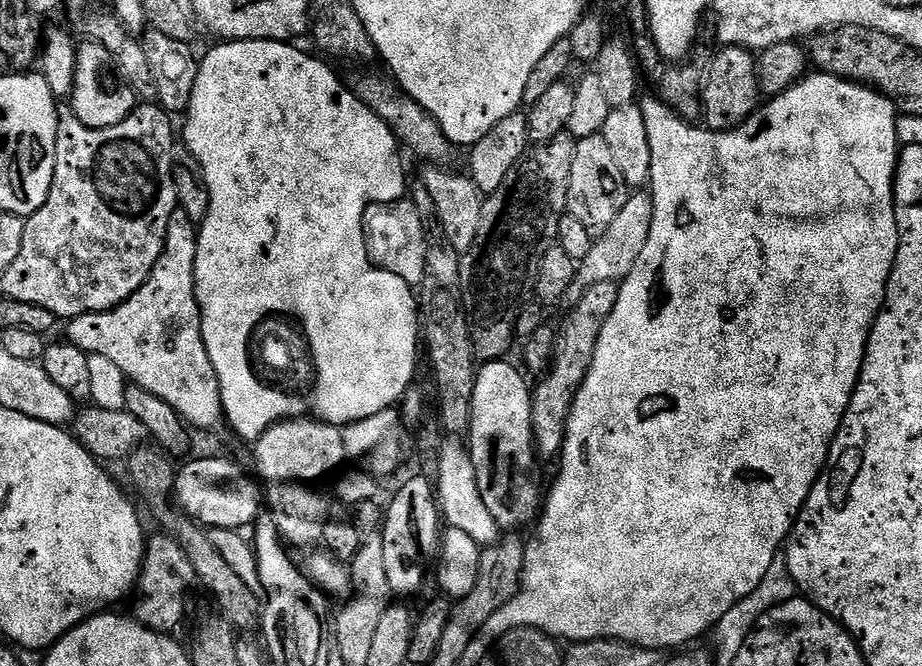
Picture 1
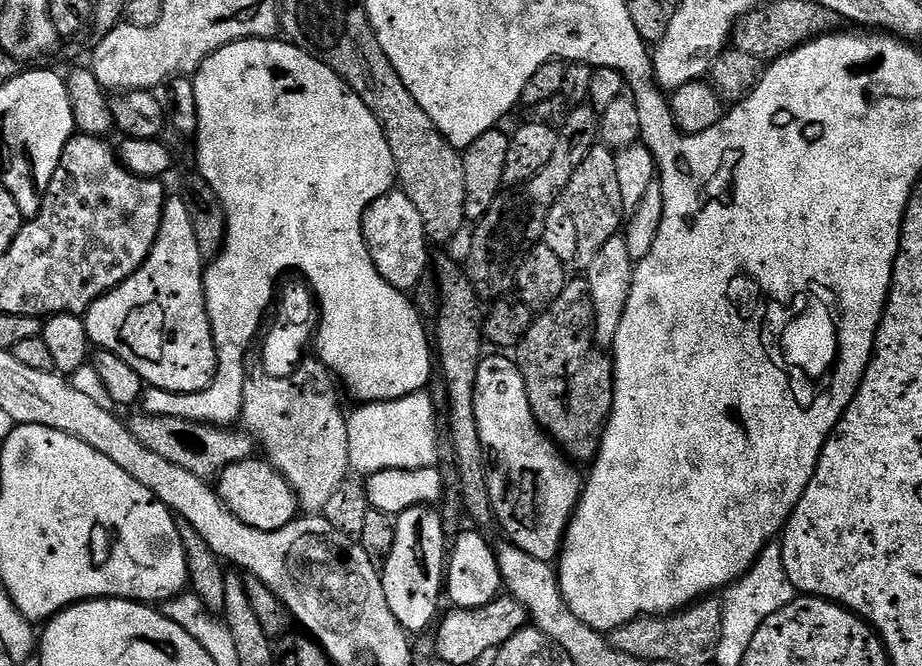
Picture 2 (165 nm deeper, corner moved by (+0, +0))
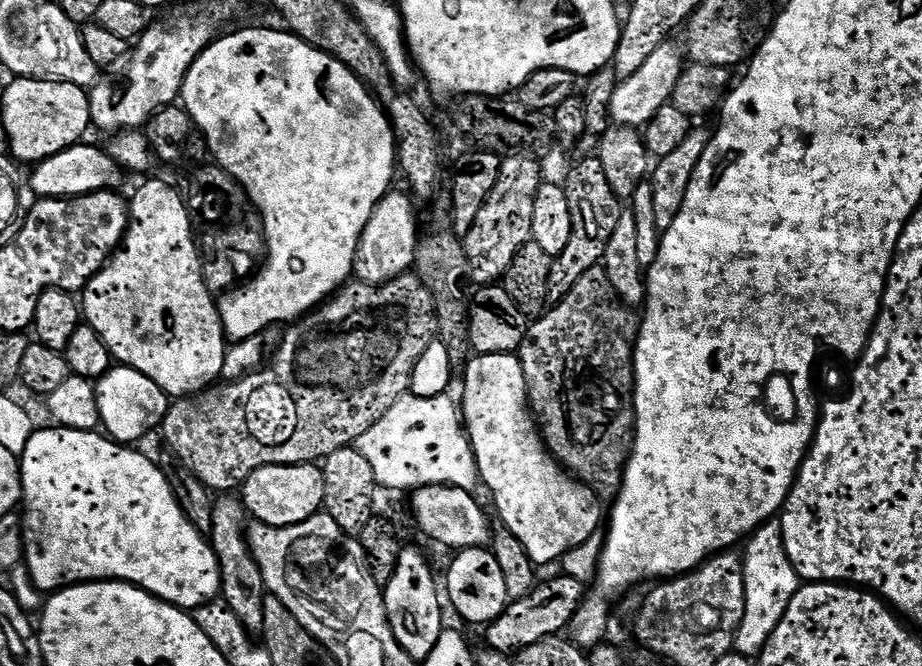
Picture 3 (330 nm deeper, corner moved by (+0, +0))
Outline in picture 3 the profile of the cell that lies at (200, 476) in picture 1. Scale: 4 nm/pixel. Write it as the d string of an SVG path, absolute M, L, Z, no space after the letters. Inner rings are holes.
M315 463L262 466L250 474L242 485L242 499L253 521L285 528L312 520L324 507L324 474Z

